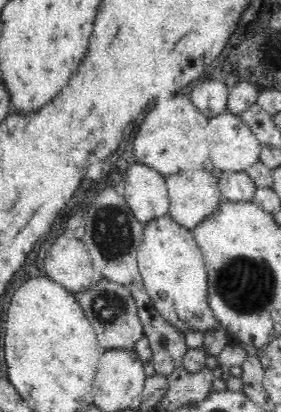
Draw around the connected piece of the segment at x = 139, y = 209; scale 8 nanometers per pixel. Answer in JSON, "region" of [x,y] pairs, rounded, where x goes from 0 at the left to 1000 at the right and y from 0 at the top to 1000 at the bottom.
{"region":[[[488,391],[452,408],[434,439],[438,476],[495,539],[516,544],[598,519],[598,451],[559,413]]]}

